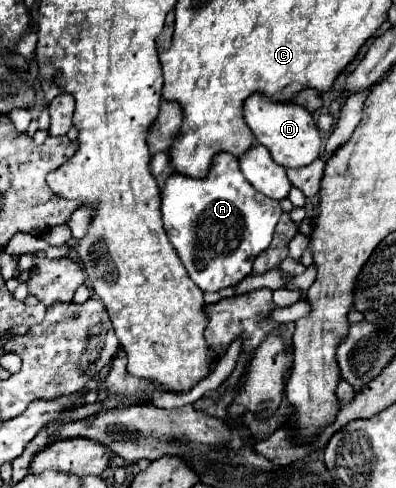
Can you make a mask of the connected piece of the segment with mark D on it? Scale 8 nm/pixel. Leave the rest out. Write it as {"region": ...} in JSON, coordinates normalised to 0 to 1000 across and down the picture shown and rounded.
{"region":[[[634,195],[619,207],[619,248],[639,268],[649,293],[674,301],[684,322],[715,342],[770,342],[806,326],[811,314],[811,268],[795,256],[790,236],[750,211],[699,211]]]}

